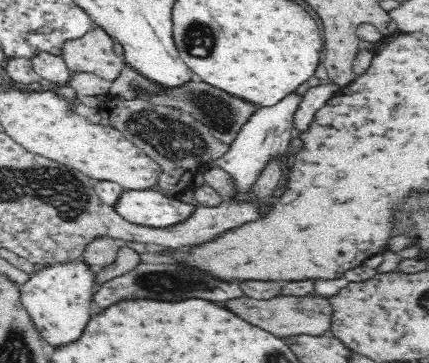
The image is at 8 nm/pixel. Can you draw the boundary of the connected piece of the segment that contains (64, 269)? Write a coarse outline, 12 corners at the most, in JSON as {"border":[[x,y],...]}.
{"border":[[84,259],[38,267],[20,301],[50,343],[80,337],[98,285]]}

